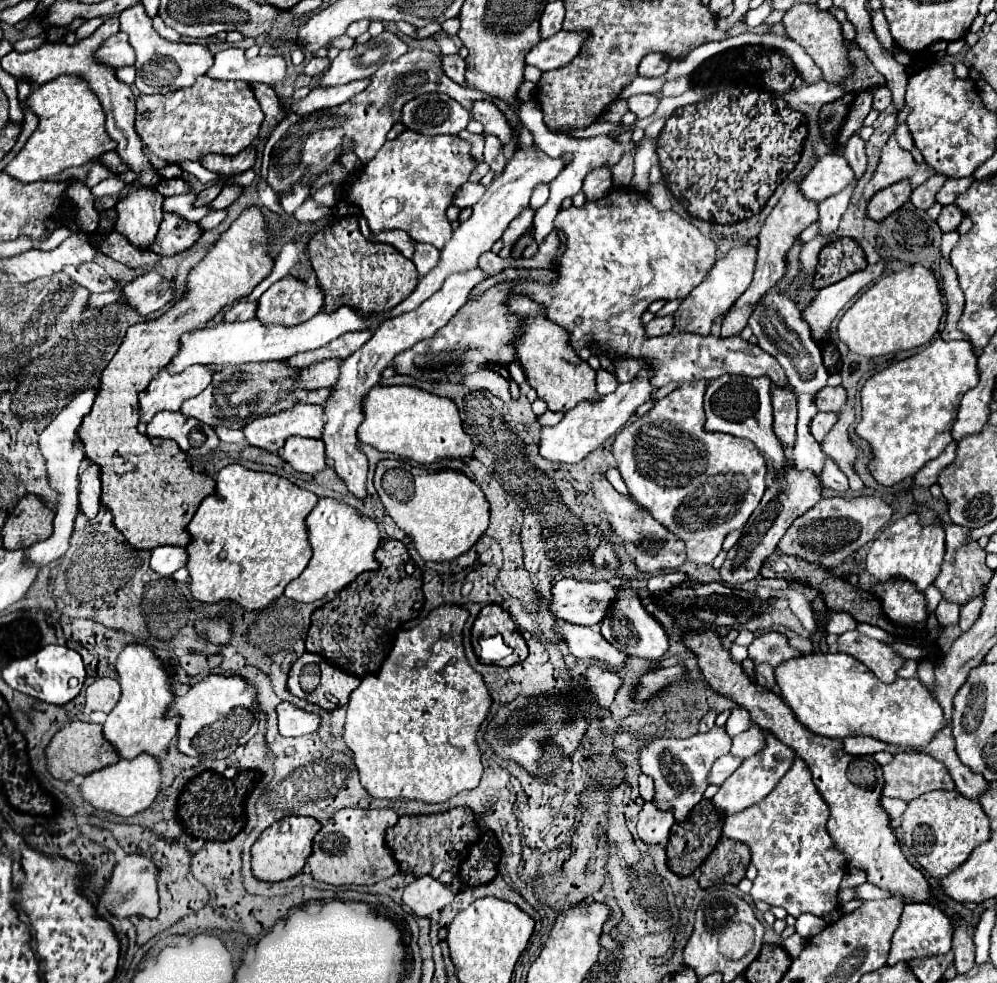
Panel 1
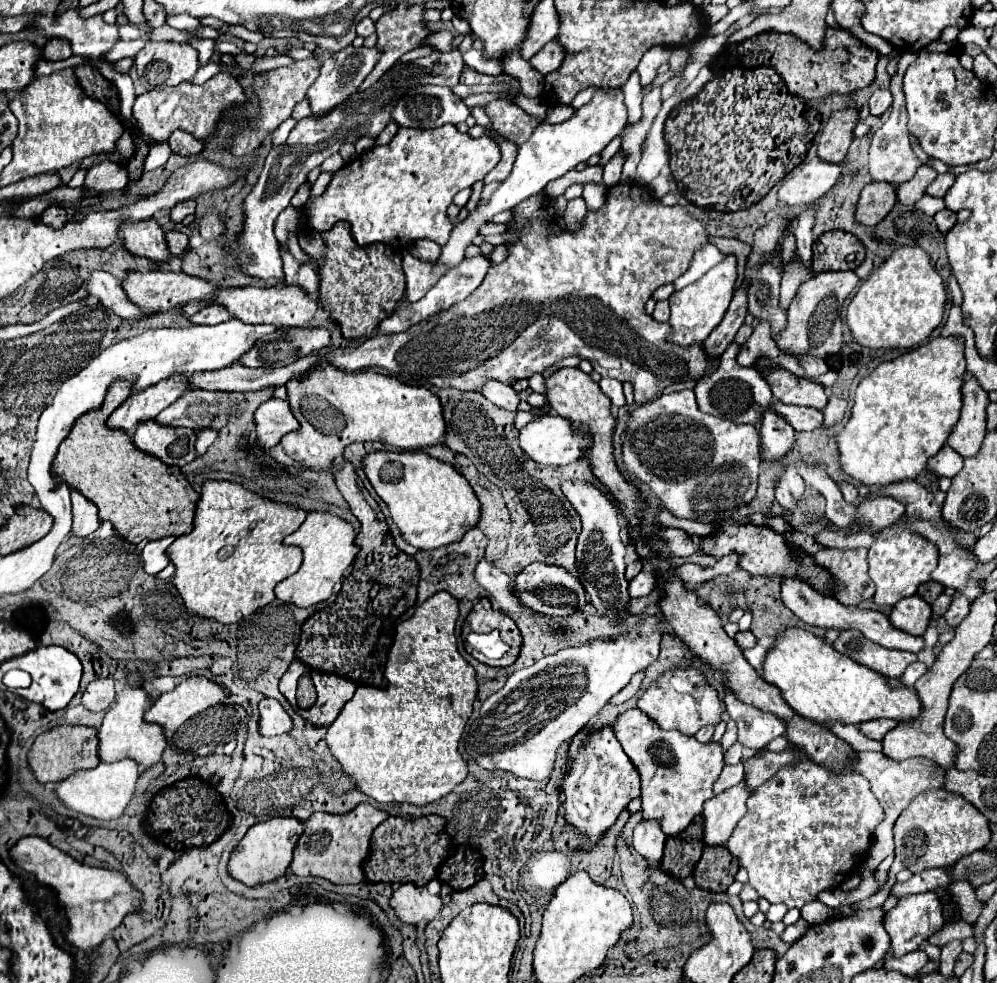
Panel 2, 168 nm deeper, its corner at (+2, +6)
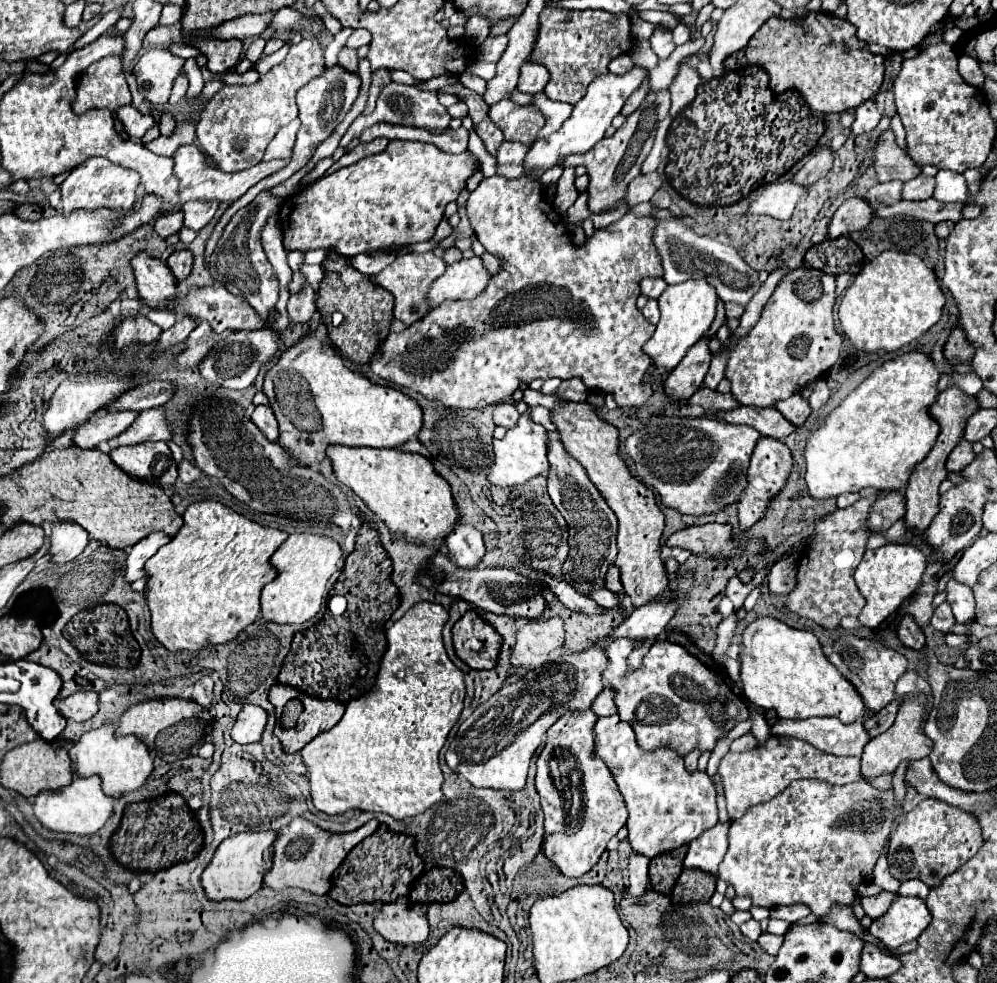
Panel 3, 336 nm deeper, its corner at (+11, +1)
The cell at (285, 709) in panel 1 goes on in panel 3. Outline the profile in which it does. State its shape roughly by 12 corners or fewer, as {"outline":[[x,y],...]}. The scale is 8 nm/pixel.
{"outline":[[242,705],[232,741],[256,743],[266,725],[262,707]]}

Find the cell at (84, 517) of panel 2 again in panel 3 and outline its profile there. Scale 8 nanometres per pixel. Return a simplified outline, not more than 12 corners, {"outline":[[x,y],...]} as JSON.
{"outline":[[76,523],[52,525],[52,563],[76,559],[88,545],[88,533]]}

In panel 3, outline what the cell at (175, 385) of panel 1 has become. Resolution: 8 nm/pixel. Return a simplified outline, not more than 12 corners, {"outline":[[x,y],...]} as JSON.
{"outline":[[134,411],[102,413],[74,429],[72,441],[94,449],[120,435]]}

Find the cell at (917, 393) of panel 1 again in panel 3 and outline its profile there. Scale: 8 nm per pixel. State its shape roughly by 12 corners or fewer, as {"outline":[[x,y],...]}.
{"outline":[[902,353],[806,441],[808,493],[904,491],[940,373]]}

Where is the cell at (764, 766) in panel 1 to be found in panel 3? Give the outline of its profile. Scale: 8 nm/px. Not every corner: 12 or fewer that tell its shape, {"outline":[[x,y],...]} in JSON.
{"outline":[[726,823],[690,843],[684,867],[716,875],[728,849]]}

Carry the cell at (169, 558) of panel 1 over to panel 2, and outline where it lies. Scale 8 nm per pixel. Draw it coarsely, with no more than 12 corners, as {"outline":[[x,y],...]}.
{"outline":[[175,538],[147,542],[143,568],[159,574],[167,564],[167,548]]}

